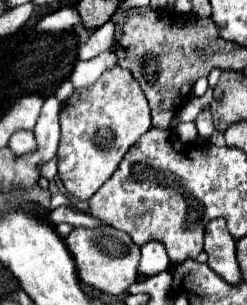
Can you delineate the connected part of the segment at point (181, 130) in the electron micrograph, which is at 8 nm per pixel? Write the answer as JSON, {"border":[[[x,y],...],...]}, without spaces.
{"border":[[[179,123],[175,129],[177,129],[177,137],[181,143],[193,143],[197,139],[195,123]]]}

